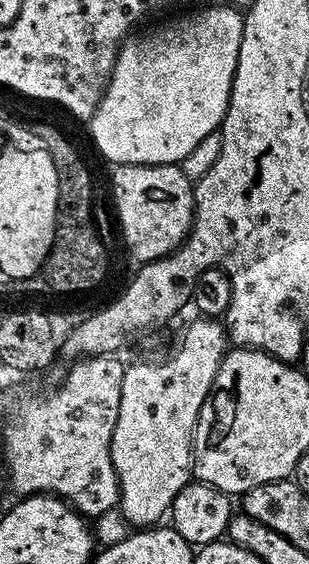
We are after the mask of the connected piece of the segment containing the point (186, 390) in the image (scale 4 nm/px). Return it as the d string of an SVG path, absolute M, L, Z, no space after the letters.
M196 318L193 324L188 324L184 328L184 333L176 340L176 345L172 348L169 356L164 356L161 360L140 360L137 364L129 363L124 370L122 378L122 402L118 402L118 422L114 422L114 438L110 442L110 458L114 462L114 470L118 474L118 486L120 487L120 502L118 511L133 529L143 530L159 525L160 520L169 515L172 511L174 498L178 498L178 490L186 486L194 476L192 470L192 458L194 455L194 437L196 435L196 423L200 417L202 406L208 400L208 394L212 390L212 383L220 369L220 363L224 361L226 351L226 328L219 319L216 318Z

